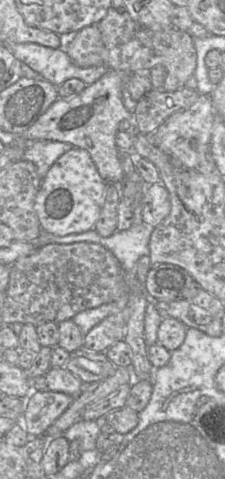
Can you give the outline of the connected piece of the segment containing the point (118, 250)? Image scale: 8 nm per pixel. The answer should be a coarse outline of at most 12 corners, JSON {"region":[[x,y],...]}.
{"region":[[133,224],[109,237],[95,229],[57,236],[41,229],[37,248],[50,243],[91,242],[113,253],[125,274],[149,256],[154,227]]}

